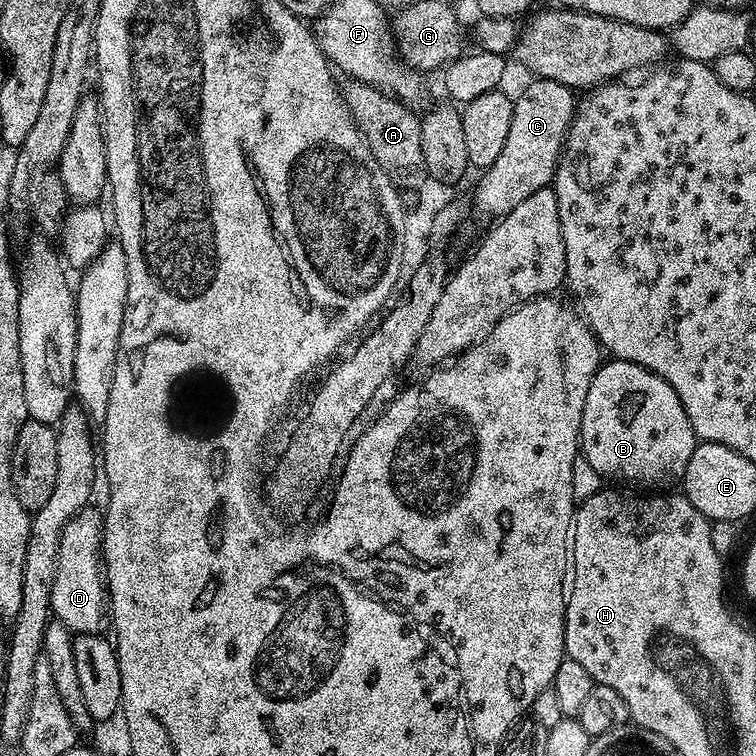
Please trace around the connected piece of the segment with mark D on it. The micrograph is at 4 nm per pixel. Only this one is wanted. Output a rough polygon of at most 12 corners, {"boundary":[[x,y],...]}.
{"boundary":[[84,508],[58,542],[52,616],[106,624],[104,518]]}

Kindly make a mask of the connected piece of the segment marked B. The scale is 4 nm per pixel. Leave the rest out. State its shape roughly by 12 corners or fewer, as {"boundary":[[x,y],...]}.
{"boundary":[[601,363],[579,447],[608,482],[683,481],[697,443],[678,394]]}

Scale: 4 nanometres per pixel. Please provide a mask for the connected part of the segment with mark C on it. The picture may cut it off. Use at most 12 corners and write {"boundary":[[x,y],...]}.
{"boundary":[[532,78],[510,134],[476,184],[505,216],[551,185],[576,112],[573,89]]}

